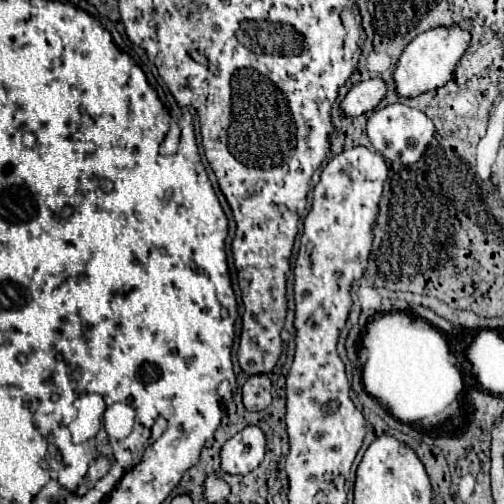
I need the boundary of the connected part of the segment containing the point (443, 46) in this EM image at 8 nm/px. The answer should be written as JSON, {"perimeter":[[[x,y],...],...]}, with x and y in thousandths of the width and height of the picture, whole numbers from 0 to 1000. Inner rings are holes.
{"perimeter":[[[911,48],[871,52],[871,56],[859,56],[859,60],[831,67],[800,99],[800,111],[788,123],[784,167],[788,167],[792,190],[819,194],[819,190],[831,190],[839,183],[867,179],[867,175],[883,171],[899,155],[899,143],[903,143],[911,119],[919,115],[919,107],[927,103],[931,83],[935,83],[935,63],[927,56],[915,56]]]}

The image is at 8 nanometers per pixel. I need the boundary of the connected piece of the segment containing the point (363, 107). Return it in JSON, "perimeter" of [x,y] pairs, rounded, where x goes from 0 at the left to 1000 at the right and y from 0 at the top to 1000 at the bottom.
{"perimeter":[[[732,155],[712,163],[708,171],[700,171],[685,198],[677,202],[677,214],[685,222],[685,230],[712,230],[724,222],[736,222],[740,214],[748,214],[748,206],[764,194],[768,187],[768,167],[760,155]]]}

